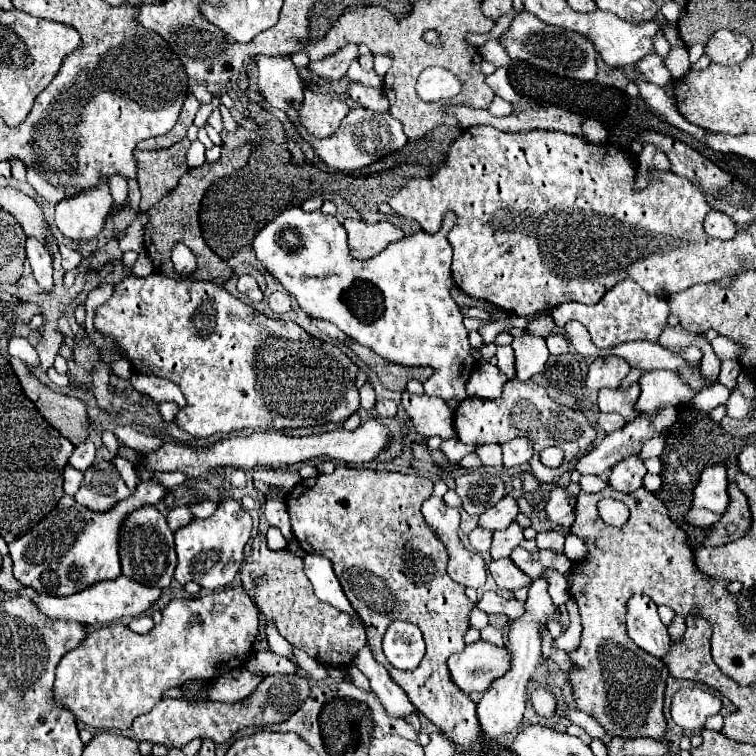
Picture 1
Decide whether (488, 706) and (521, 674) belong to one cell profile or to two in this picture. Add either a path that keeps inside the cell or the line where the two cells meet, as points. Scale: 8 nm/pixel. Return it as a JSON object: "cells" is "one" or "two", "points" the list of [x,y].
{"cells":"one","points":[[490,706]]}

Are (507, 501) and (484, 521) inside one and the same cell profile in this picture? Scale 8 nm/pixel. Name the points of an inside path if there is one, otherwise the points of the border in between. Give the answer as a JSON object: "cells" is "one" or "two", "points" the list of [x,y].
{"cells":"one","points":[[497,518]]}

